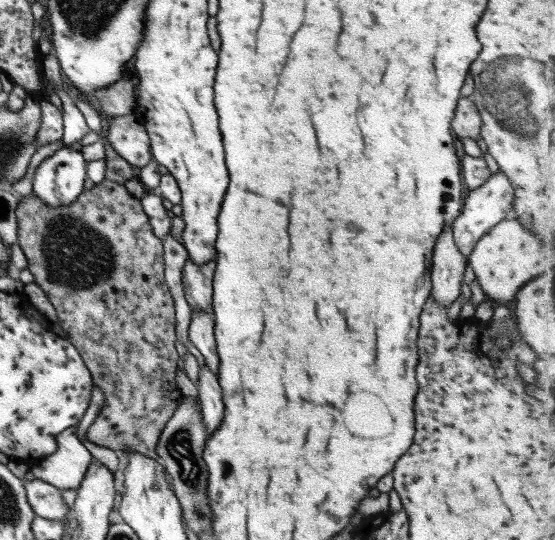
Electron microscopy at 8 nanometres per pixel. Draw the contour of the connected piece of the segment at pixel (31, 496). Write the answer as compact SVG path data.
M23 479L23 486L27 502L35 515L59 521L71 516L71 510L63 503L58 488L37 479L33 481Z

